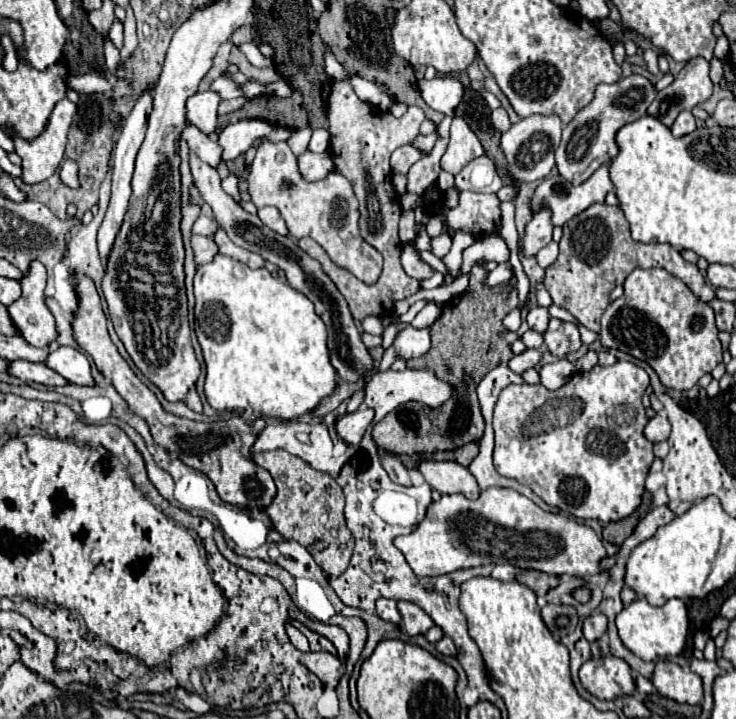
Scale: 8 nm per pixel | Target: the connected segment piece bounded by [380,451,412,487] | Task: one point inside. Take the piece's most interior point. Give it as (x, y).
(397, 471)

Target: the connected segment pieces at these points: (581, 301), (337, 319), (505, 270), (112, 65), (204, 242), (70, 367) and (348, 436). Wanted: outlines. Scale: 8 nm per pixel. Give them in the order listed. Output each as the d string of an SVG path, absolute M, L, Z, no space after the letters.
M596 203L570 219L564 225L564 235L560 239L560 255L558 259L546 269L544 287L550 293L552 301L558 307L568 309L582 325L586 325L590 331L600 331L600 317L604 309L610 303L610 291L624 283L624 279L630 275L632 269L652 269L652 267L664 267L672 275L680 277L692 293L702 301L712 301L714 287L706 285L704 277L700 275L698 267L692 263L686 263L682 255L670 247L668 243L660 245L646 245L638 243L630 237L626 217L620 207L610 207L604 203Z
M194 153L190 155L190 167L192 167L192 177L194 177L194 185L196 189L200 191L200 197L210 205L216 221L220 223L220 227L228 233L228 237L252 251L252 253L258 253L262 255L266 261L278 265L284 273L286 273L286 279L288 283L304 293L314 305L316 305L316 311L318 315L322 317L322 321L326 323L326 329L328 329L328 349L330 349L330 361L334 365L334 369L338 371L340 379L342 381L348 381L348 383L356 383L360 379L364 379L364 375L368 375L372 369L374 369L374 361L370 357L370 351L366 349L366 345L362 343L360 339L360 333L356 331L356 325L352 321L352 313L344 301L344 297L340 295L340 291L336 289L336 285L328 279L328 275L322 271L320 263L314 261L312 257L308 257L296 243L294 239L290 237L284 237L284 235L278 235L274 233L272 229L268 229L260 219L258 215L250 215L246 211L242 211L242 207L238 207L238 203L226 195L220 187L220 175L216 169L212 169L208 163L202 163Z
M506 261L506 263L500 263L494 271L489 272L486 283L488 283L490 287L494 287L496 283L504 283L504 281L508 281L508 279L512 277L512 271L510 271L510 269L512 269L512 267L510 267L508 261Z
M104 37L104 55L106 55L106 67L110 71L116 71L118 63L120 63L120 53L114 47L114 43L110 41L110 37Z
M194 235L192 237L192 247L194 247L194 255L196 255L196 263L210 263L216 255L218 255L218 245L214 243L212 237L200 237Z
M58 347L56 351L50 351L46 365L60 373L64 379L68 379L70 383L76 385L86 385L86 387L94 387L94 379L90 373L90 363L86 359L86 355L78 349L72 347Z
M360 407L358 411L354 413L346 413L344 417L340 417L336 421L336 431L338 435L350 443L350 445L358 445L364 437L364 431L368 429L368 425L372 423L374 419L374 411L370 411L368 407Z

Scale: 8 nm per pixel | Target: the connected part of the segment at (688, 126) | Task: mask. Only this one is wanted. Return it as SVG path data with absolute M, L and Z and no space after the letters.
M682 111L676 119L676 123L672 125L672 135L674 137L682 137L682 135L688 135L696 129L696 121L694 121L694 115L690 111Z

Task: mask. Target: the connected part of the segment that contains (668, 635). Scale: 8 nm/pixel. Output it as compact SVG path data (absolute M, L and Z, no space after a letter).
M638 597L634 603L622 609L616 617L618 633L622 643L644 661L658 661L666 657L680 655L688 639L688 611L680 599L670 599L662 607L652 607L644 597Z

